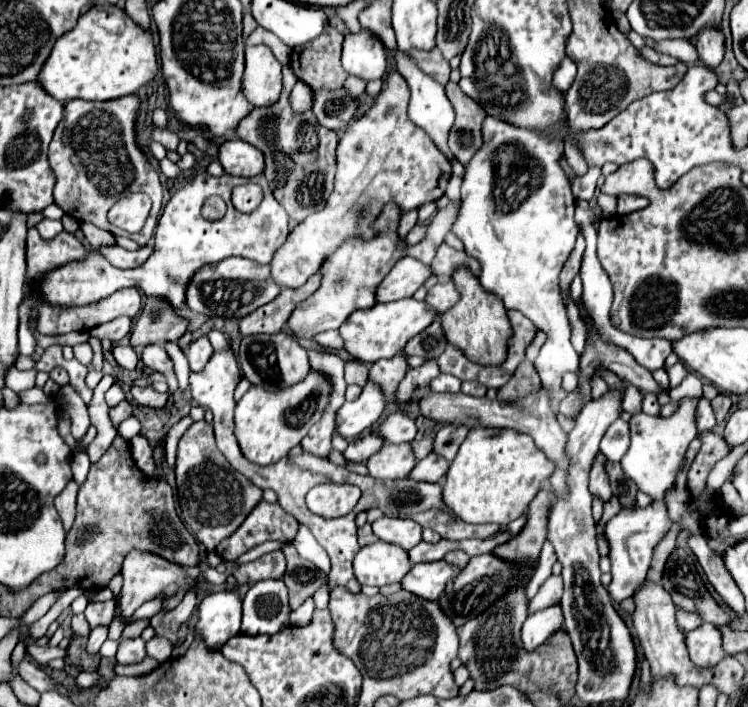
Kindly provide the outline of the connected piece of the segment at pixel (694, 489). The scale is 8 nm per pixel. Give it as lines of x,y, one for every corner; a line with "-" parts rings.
702,432
702,434
698,434
698,438
702,442
702,446
688,472
688,490
692,492
692,498
698,498
700,492
706,488
706,478
708,478
710,470
714,468
714,464
732,450
730,444
714,432

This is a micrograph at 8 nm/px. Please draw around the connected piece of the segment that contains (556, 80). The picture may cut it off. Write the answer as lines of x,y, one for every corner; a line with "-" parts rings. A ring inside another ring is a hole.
562,58
558,70
554,72
552,76
552,86
560,92
560,94
566,94
566,90
572,86
574,82
574,76
576,76
576,64
570,60
570,58

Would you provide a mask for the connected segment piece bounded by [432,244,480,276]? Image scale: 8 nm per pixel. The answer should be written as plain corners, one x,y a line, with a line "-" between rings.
442,244
432,262
432,272
438,276
452,276
456,266
462,266
462,264
468,266
476,276
480,276
480,264
474,258
466,256
464,252
456,252
448,244

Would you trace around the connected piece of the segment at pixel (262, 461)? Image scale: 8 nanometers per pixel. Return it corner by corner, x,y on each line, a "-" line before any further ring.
314,370
308,374
304,382
278,392
264,390
262,386
252,386
240,398
234,412
234,436
242,454
258,466
268,466
278,462
280,458
286,458
288,452
296,444
300,444
310,426
320,420
322,410
328,406
328,398
330,382

